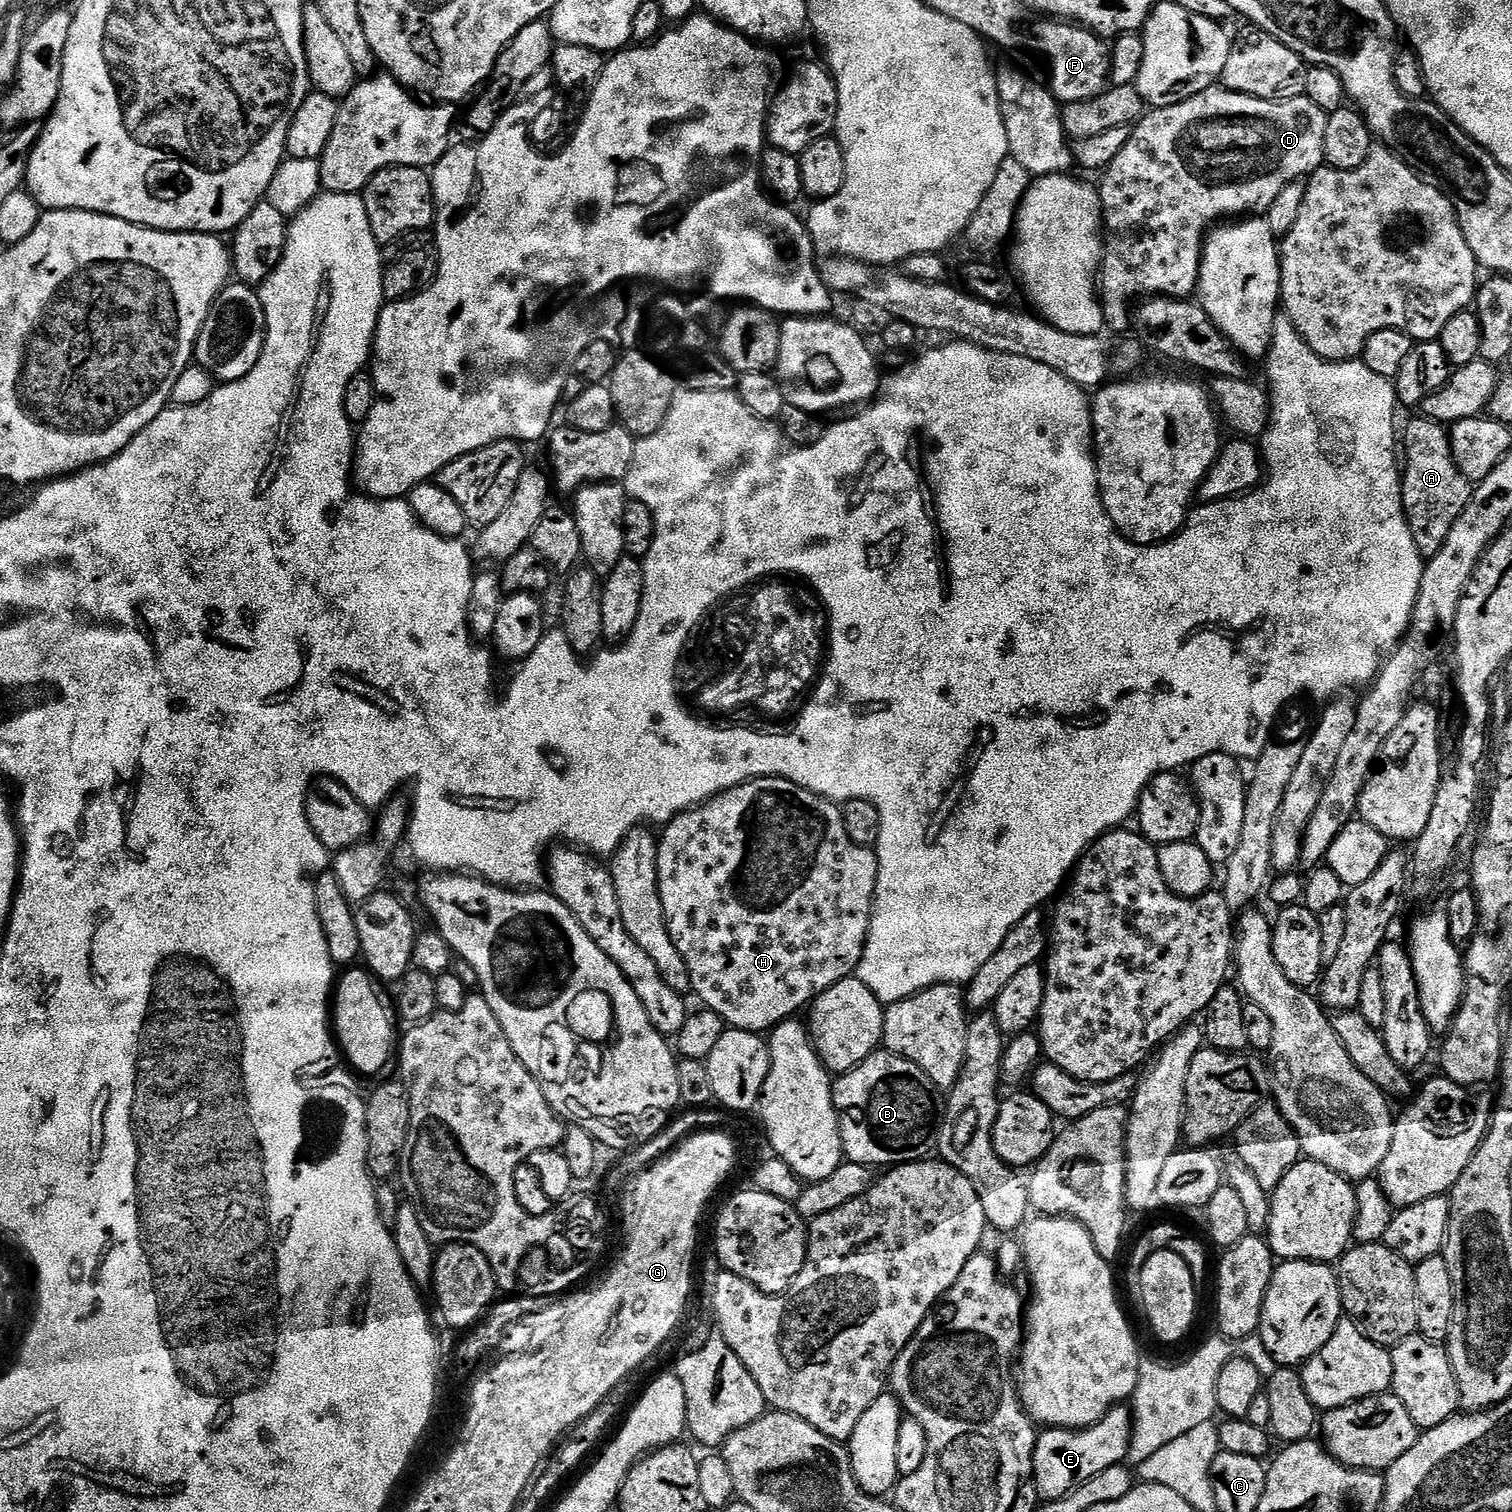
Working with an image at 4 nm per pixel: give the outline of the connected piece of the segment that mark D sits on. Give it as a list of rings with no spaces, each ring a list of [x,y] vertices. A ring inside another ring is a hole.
[[[1223,86],[1202,90],[1194,94],[1194,98],[1186,98],[1186,102],[1178,102],[1174,106],[1145,111],[1144,115],[1136,121],[1130,138],[1126,146],[1122,146],[1118,158],[1114,158],[1114,162],[1110,162],[1110,166],[1104,169],[1102,173],[1104,181],[1098,184],[1100,209],[1104,211],[1104,261],[1100,263],[1098,292],[1104,305],[1105,325],[1116,332],[1129,331],[1130,305],[1141,298],[1172,296],[1175,300],[1182,300],[1191,297],[1197,291],[1200,282],[1200,260],[1204,256],[1204,242],[1210,229],[1229,218],[1244,218],[1249,214],[1267,213],[1270,202],[1274,202],[1274,198],[1278,198],[1278,194],[1282,194],[1282,190],[1286,190],[1290,182],[1304,180],[1313,172],[1317,172],[1324,164],[1322,138],[1326,138],[1327,121],[1328,113],[1314,106],[1314,102],[1310,102],[1310,98],[1306,95],[1295,96],[1289,100],[1263,100],[1231,92],[1229,88]]]

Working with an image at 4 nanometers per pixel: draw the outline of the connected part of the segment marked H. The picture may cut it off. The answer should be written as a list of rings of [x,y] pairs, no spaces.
[[[759,776],[757,780],[747,780],[725,792],[718,793],[706,803],[690,808],[681,816],[675,816],[669,824],[663,825],[658,843],[658,882],[662,910],[670,938],[686,962],[690,974],[692,992],[701,1000],[707,1011],[718,1014],[729,1029],[737,1028],[743,1032],[767,1033],[797,1015],[799,1008],[807,1009],[816,997],[830,986],[849,979],[864,957],[864,947],[868,941],[868,931],[872,921],[872,904],[876,901],[876,883],[881,869],[875,851],[858,846],[846,834],[846,822],[839,803],[827,800],[789,780],[773,776]]]

